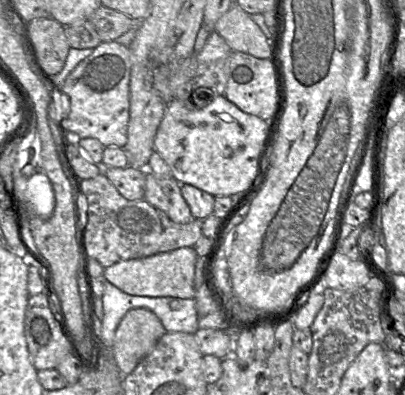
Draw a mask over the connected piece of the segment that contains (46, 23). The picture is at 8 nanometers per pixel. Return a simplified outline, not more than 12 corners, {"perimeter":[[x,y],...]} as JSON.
{"perimeter":[[31,20],[27,38],[39,66],[64,67],[70,46],[65,26]]}

